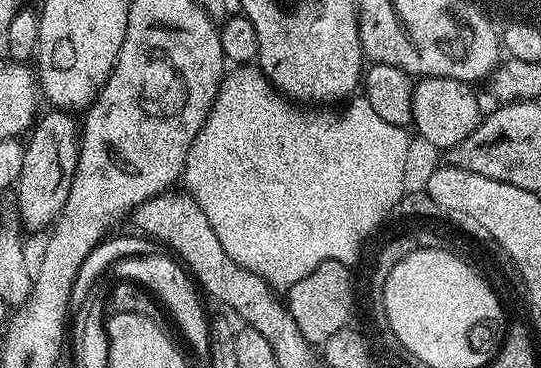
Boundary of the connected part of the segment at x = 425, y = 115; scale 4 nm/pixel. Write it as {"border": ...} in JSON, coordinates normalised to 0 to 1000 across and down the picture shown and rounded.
{"border":[[[782,207],[767,226],[762,255],[763,356],[782,370],[802,402],[830,408],[839,402],[889,332],[895,291],[884,274],[878,242],[856,217],[843,212],[813,212],[811,207]]]}

